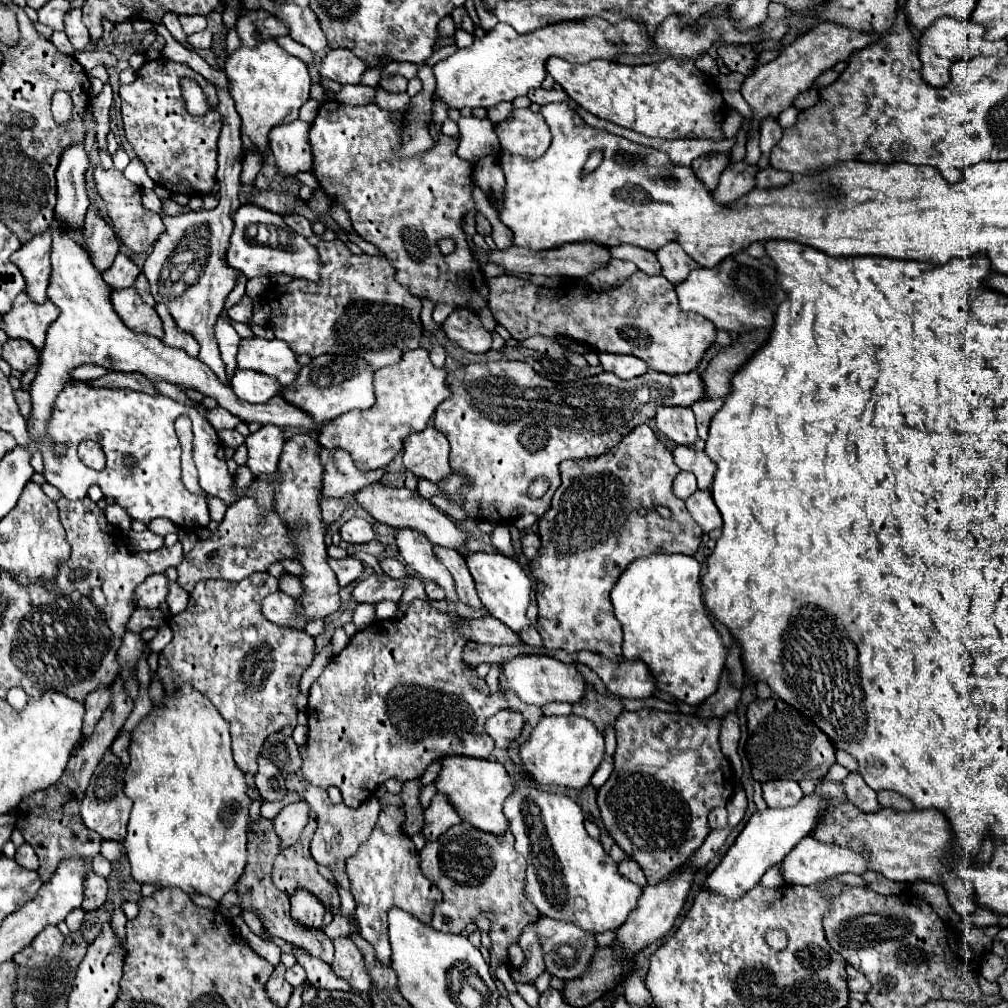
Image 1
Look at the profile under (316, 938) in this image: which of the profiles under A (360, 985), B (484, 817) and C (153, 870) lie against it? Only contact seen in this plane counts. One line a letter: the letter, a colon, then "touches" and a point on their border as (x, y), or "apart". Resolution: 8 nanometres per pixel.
A: touches (333, 951)
B: apart
C: touches (246, 855)

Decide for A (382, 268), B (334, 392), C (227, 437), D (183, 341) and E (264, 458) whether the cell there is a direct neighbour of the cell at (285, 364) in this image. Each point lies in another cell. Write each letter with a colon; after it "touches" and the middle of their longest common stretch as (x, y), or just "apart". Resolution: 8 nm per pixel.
A: touches (287, 345)
B: touches (294, 379)
C: apart
D: apart
E: apart

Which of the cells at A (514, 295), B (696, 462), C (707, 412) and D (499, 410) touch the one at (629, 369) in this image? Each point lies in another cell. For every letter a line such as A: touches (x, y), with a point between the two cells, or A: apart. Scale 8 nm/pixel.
A: touches (627, 354)
B: apart
C: apart
D: touches (625, 378)

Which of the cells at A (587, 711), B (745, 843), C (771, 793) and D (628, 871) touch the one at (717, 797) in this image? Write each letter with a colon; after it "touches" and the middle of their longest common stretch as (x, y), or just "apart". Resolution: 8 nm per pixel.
A: touches (617, 718)
B: apart
C: apart
D: touches (640, 868)

